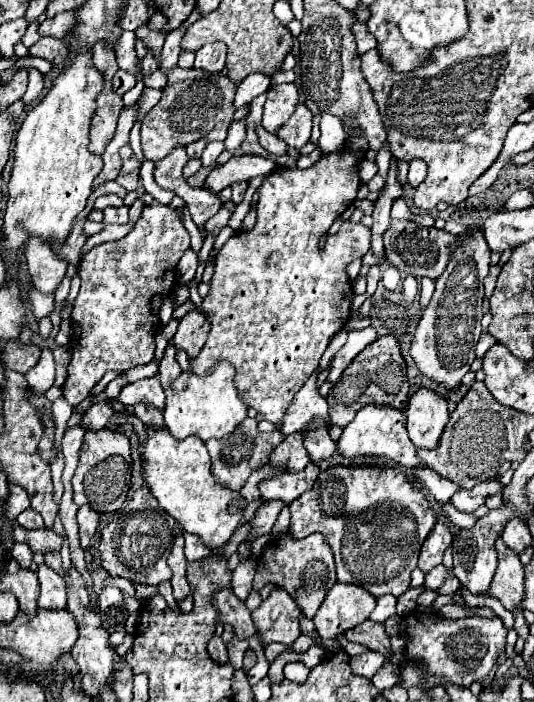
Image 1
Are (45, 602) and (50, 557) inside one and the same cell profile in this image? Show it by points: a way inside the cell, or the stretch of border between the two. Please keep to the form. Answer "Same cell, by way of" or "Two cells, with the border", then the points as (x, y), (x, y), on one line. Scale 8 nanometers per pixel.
Two cells, with the border (45, 564), (52, 568), (54, 572), (57, 572), (59, 576), (62, 576), (64, 579), (67, 580)

